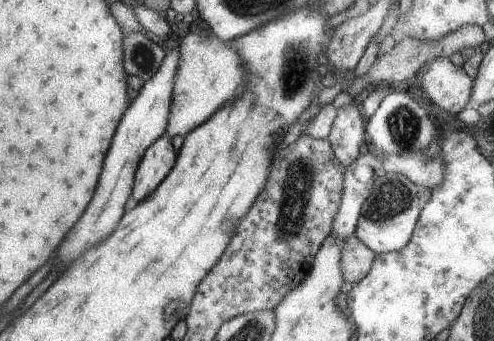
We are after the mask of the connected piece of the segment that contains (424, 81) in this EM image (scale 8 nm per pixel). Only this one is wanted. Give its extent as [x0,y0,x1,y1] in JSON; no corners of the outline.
[415,57,472,115]

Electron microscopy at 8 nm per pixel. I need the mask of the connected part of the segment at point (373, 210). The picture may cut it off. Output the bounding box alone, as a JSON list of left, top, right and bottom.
[354,173,422,255]

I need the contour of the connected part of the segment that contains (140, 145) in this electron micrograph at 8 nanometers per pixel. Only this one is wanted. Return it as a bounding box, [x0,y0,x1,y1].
[51,50,179,276]

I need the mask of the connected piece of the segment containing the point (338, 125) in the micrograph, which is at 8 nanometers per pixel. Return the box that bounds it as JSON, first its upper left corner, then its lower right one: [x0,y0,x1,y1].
[327,104,368,167]

